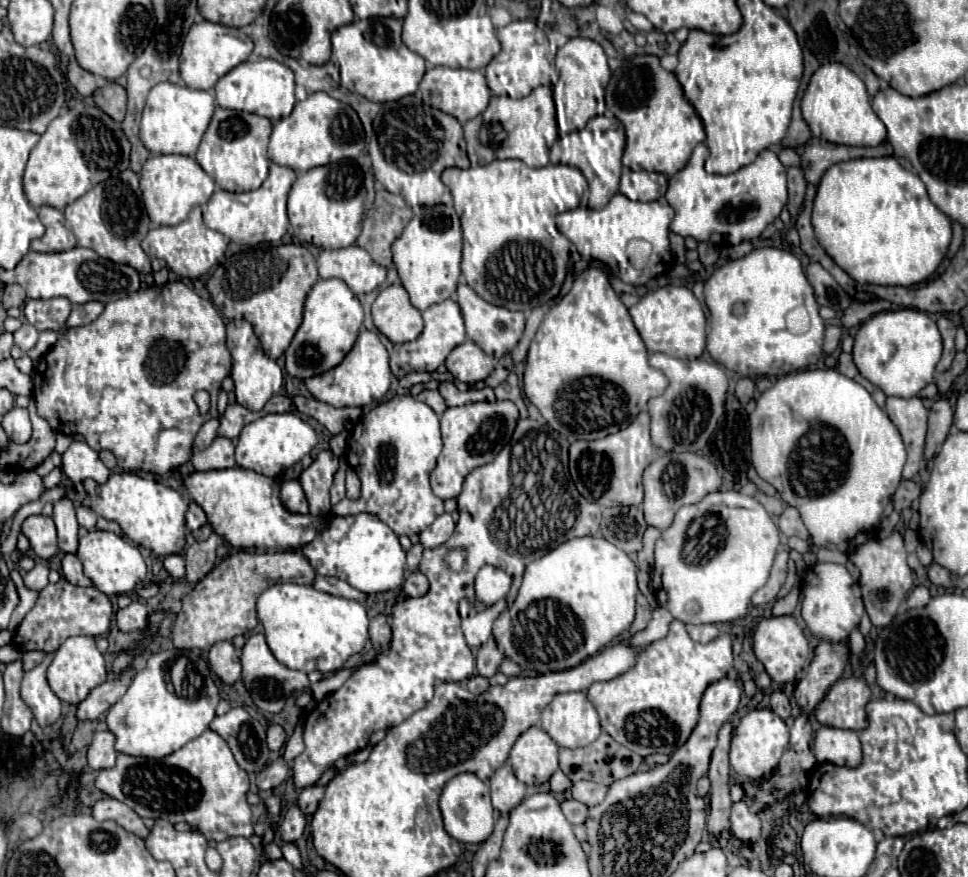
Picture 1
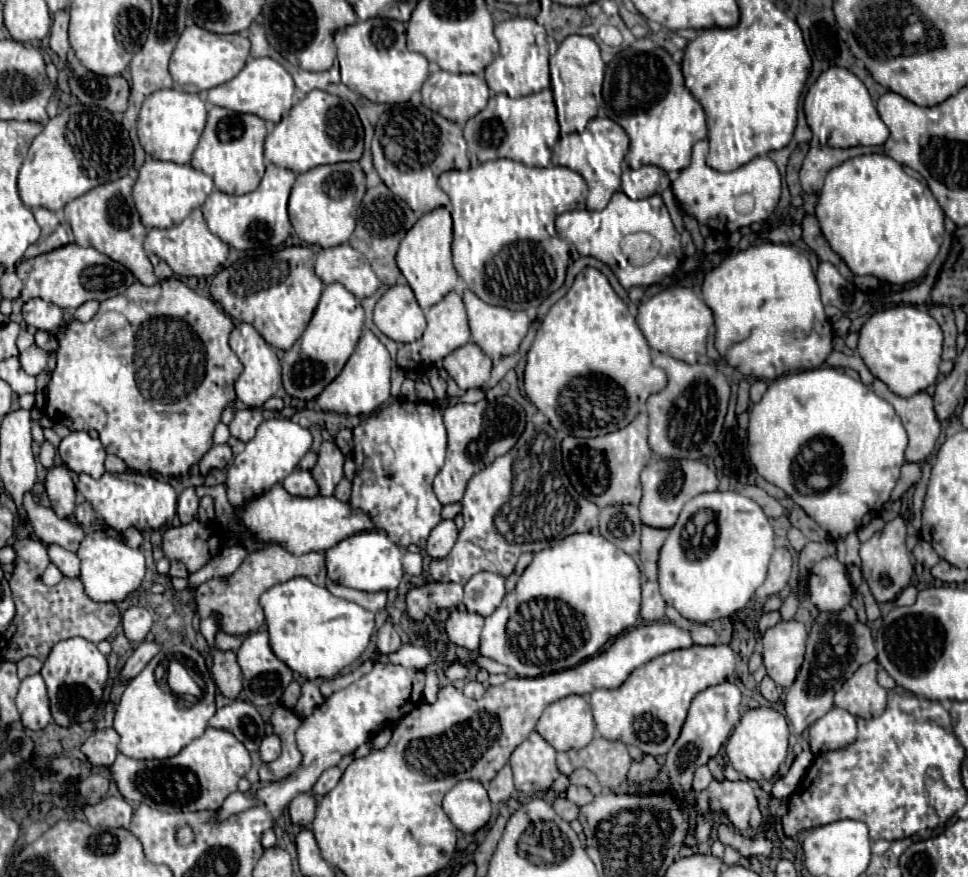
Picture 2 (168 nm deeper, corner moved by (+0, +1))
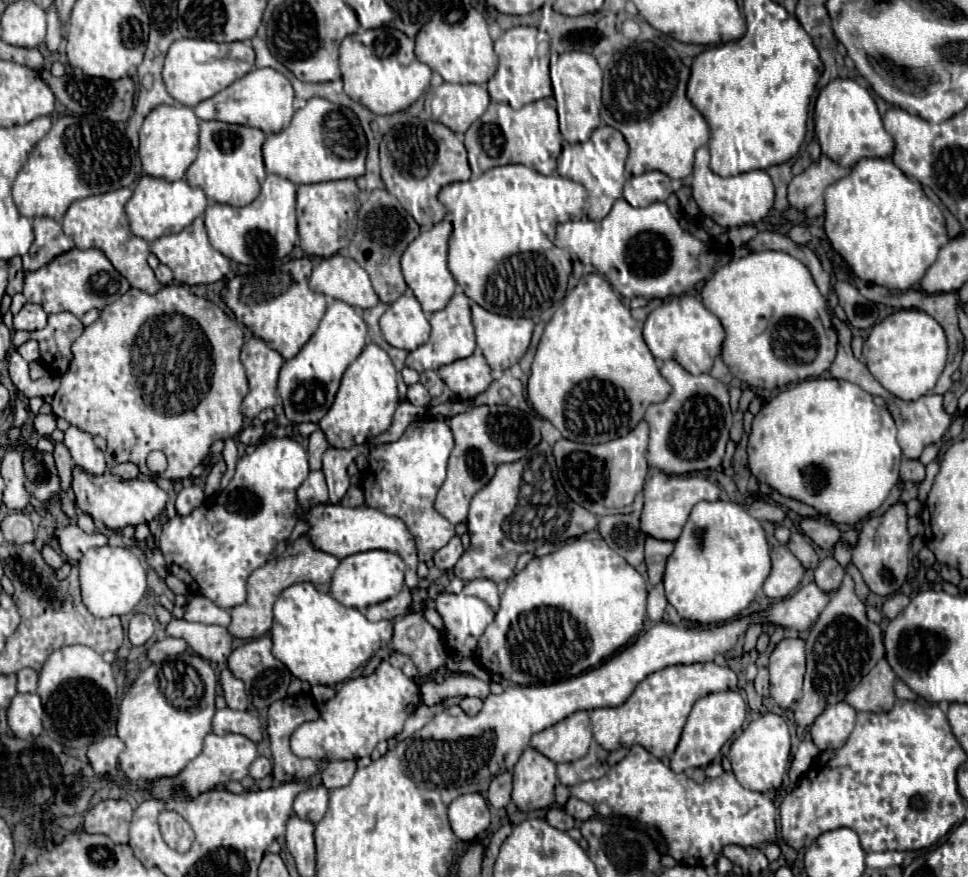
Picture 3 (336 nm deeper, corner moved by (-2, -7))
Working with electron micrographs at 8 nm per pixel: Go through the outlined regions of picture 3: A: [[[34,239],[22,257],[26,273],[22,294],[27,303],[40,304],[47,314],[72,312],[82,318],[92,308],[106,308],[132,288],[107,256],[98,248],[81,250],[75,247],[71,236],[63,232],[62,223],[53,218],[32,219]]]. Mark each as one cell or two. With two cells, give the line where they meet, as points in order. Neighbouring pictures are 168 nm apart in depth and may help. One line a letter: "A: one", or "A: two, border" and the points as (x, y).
A: two, border (74, 247), (56, 255), (41, 267), (25, 272)

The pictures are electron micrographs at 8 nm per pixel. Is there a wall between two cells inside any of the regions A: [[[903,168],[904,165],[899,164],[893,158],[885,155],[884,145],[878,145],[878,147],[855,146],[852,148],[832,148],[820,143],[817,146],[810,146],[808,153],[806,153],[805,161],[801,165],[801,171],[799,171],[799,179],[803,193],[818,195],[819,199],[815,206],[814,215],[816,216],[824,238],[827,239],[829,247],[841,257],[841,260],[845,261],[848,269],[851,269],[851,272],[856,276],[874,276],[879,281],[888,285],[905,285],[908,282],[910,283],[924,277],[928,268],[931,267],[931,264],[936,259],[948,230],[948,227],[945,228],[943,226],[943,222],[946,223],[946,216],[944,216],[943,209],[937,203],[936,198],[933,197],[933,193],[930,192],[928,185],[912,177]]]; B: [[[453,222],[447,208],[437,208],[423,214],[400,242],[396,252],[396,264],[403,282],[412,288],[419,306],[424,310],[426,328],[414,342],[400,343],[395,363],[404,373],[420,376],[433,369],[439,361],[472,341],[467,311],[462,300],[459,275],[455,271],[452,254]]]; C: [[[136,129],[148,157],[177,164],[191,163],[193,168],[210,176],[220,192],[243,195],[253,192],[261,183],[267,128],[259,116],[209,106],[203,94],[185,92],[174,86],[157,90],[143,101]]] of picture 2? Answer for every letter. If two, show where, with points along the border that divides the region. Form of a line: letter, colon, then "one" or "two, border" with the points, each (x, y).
A: two, border (883, 152), (876, 151), (855, 155), (834, 166), (825, 175), (818, 195)
B: two, border (458, 290), (449, 291), (437, 303), (424, 310)
C: two, border (209, 106), (204, 128), (192, 151), (191, 162)

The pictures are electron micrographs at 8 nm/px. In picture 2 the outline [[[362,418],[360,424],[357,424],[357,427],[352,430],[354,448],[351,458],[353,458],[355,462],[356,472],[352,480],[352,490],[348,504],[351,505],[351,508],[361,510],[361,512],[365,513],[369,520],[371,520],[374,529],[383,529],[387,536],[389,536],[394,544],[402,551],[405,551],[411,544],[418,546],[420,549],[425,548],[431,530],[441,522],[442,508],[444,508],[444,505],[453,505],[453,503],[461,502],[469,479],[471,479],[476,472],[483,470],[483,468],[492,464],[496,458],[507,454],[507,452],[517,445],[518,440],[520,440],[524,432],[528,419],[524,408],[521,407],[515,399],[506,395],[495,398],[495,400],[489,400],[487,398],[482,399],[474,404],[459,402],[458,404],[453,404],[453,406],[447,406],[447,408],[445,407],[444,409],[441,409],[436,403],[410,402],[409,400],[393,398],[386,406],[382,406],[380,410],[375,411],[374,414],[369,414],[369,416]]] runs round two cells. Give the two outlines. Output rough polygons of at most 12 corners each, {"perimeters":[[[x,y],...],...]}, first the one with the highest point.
{"perimeters":[[[509,396],[442,409],[432,484],[461,502],[469,479],[514,448],[527,415]],[[393,398],[352,430],[348,504],[402,551],[444,508],[436,403]]]}

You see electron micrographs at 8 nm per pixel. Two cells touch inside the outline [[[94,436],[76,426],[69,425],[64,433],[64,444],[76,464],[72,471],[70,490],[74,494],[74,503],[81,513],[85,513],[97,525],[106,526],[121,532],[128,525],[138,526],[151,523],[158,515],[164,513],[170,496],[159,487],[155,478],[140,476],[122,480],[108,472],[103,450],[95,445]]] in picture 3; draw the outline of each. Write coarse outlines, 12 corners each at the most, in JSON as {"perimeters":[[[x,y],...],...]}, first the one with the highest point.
{"perimeters":[[[69,425],[64,444],[76,466],[101,475],[105,452],[89,432]],[[75,465],[76,508],[121,532],[151,523],[170,496],[152,477]]]}

